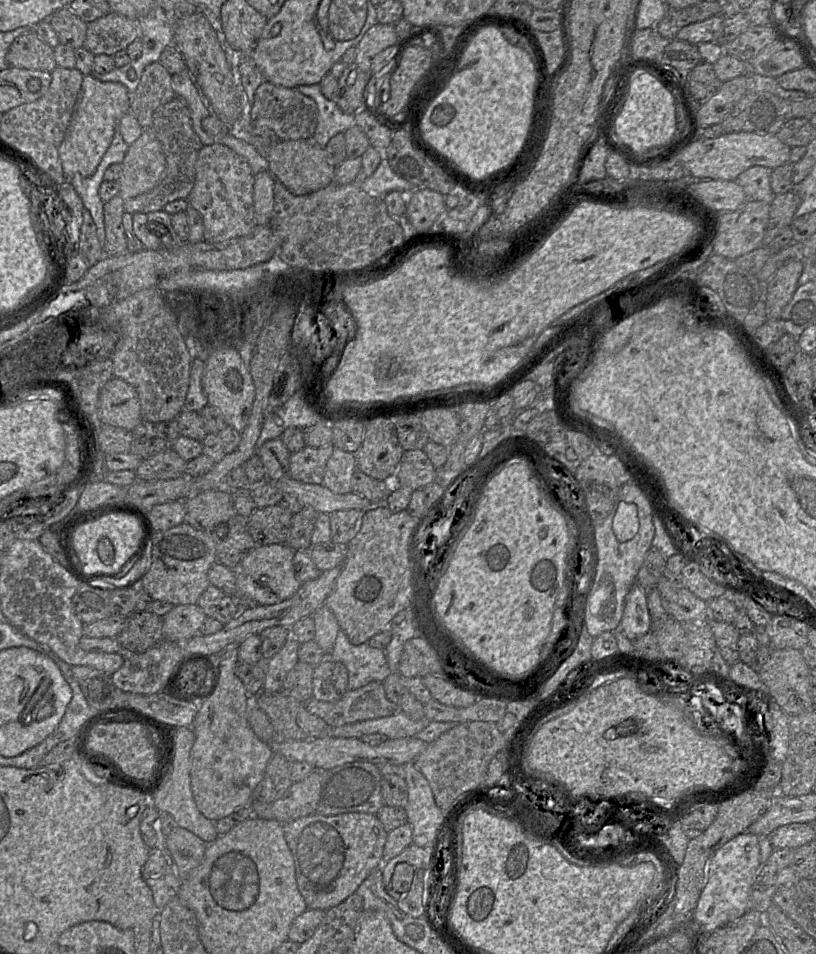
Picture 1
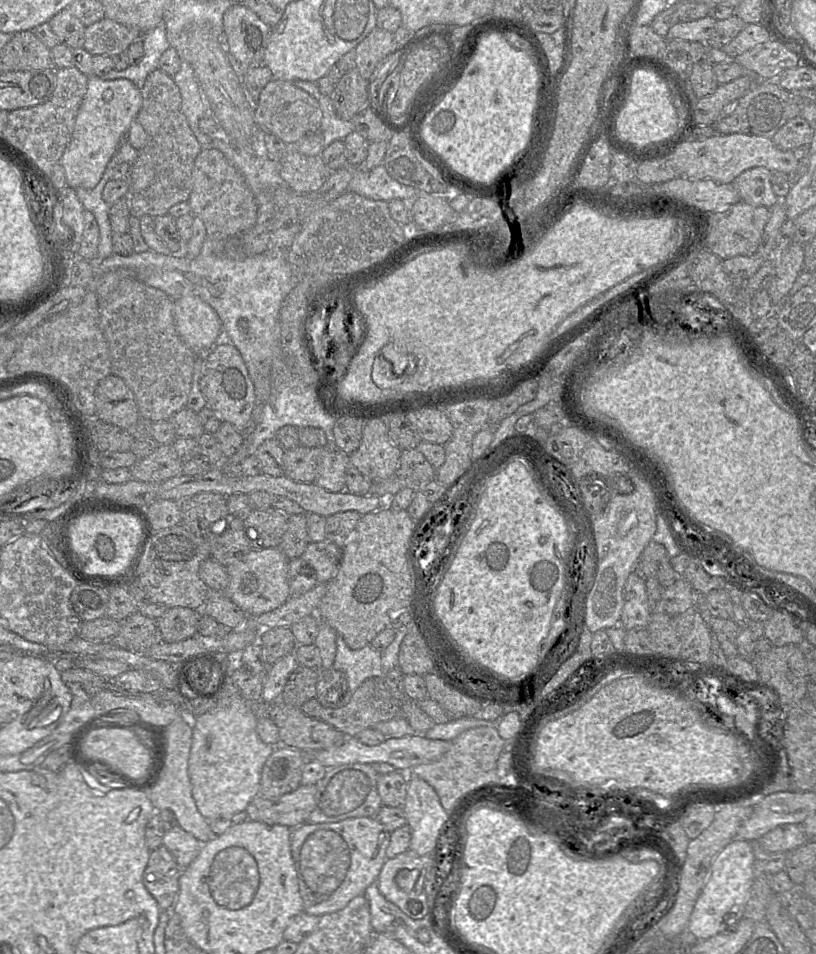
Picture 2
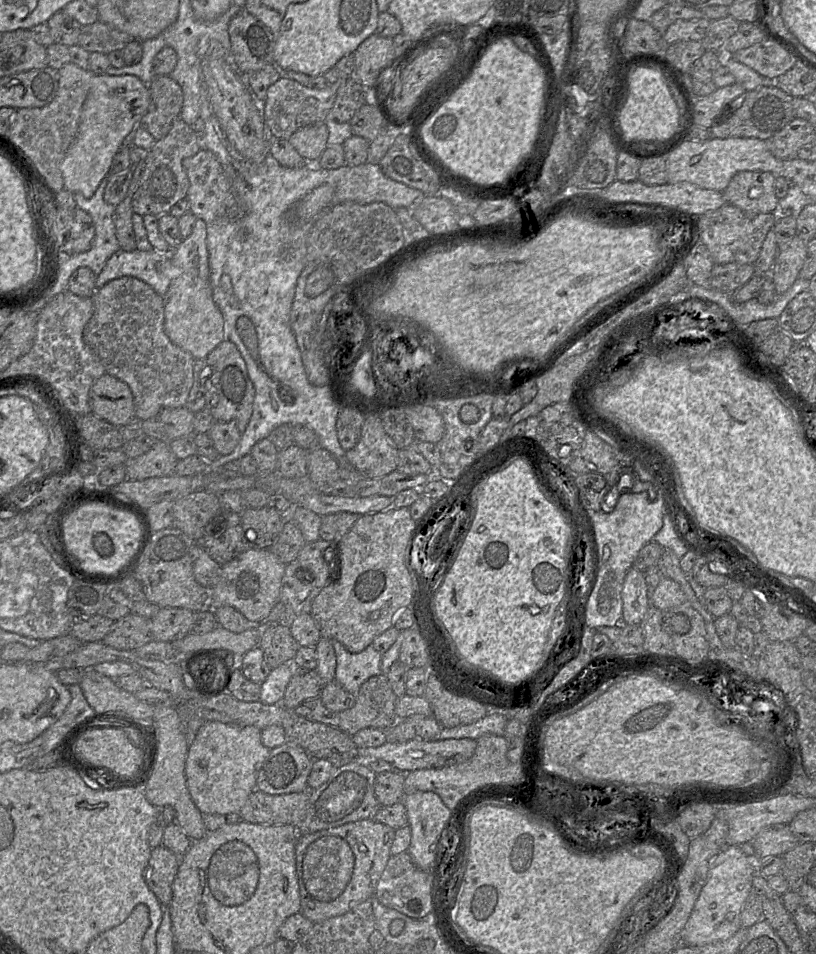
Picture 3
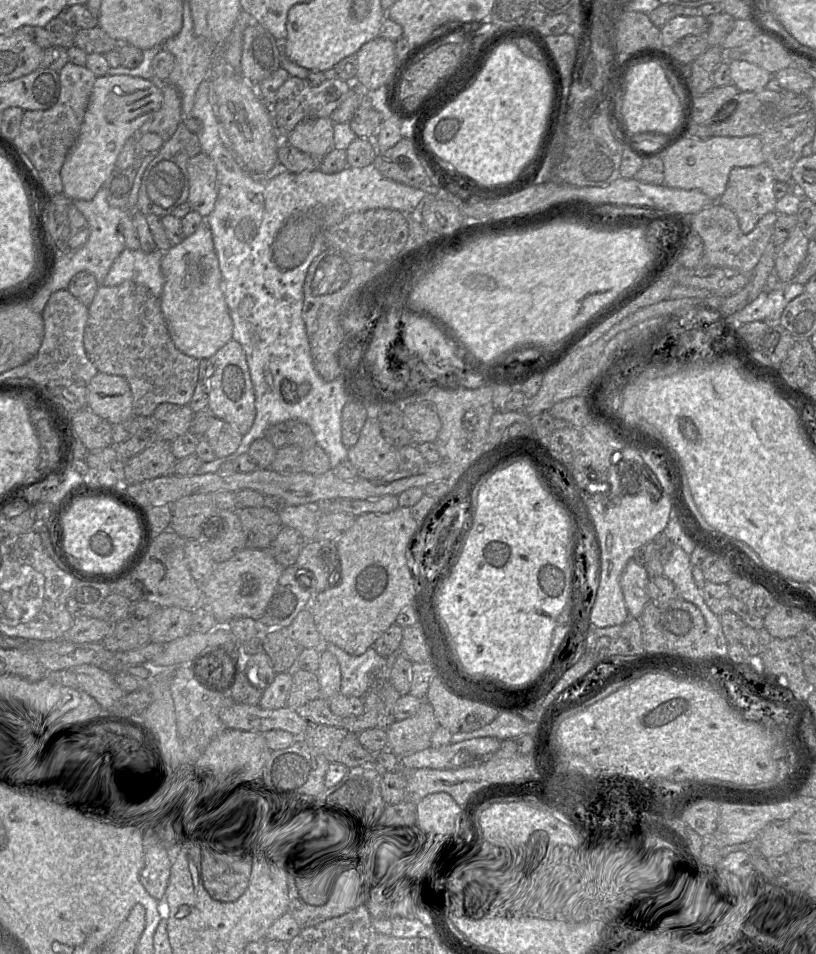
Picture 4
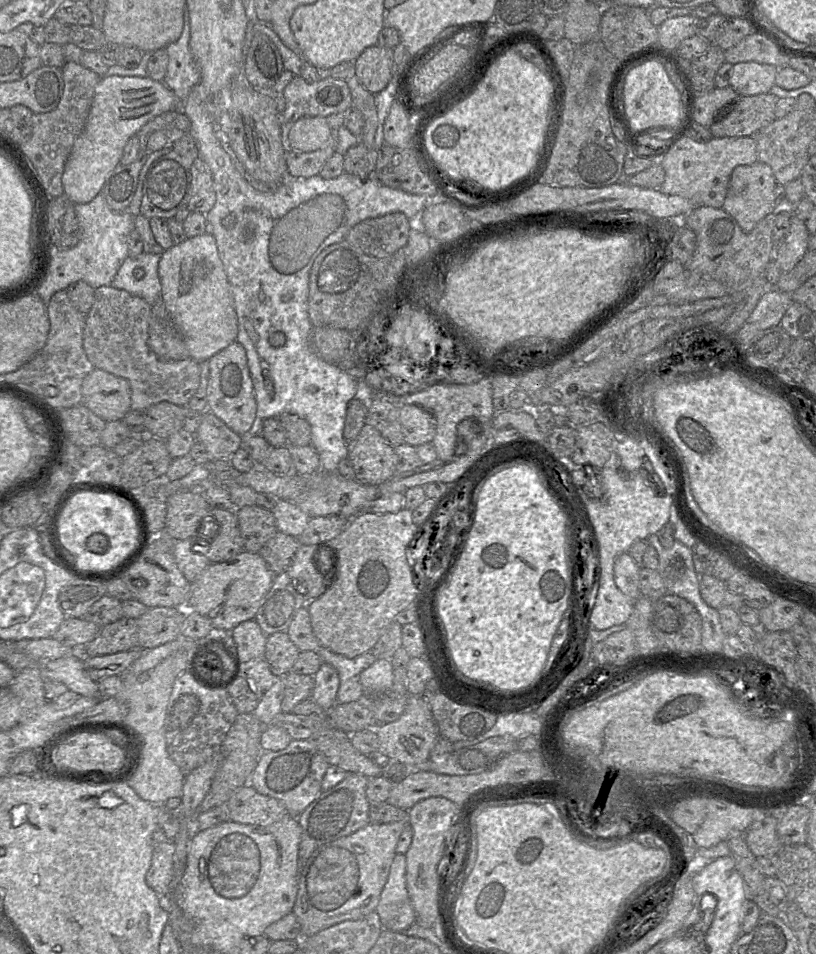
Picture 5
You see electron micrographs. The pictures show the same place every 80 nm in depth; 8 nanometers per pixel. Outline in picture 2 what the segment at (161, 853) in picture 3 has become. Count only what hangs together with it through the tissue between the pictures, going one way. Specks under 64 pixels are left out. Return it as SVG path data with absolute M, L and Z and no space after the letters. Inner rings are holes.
M164 846L150 852L143 883L162 911L172 911L179 892L182 869Z

